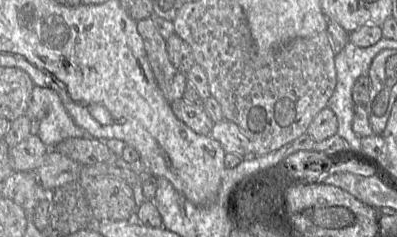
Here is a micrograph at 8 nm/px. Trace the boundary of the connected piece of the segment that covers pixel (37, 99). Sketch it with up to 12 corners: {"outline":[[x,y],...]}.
{"outline":[[34,86],[26,115],[53,149],[87,136],[51,88]]}

